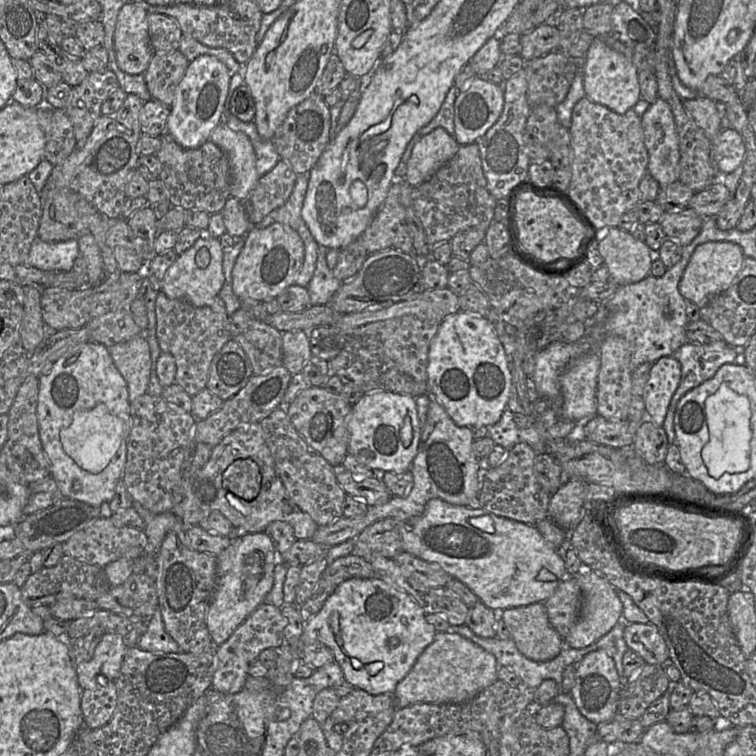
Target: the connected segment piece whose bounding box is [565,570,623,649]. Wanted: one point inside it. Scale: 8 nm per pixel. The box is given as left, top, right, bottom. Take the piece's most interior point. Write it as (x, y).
(601, 608)

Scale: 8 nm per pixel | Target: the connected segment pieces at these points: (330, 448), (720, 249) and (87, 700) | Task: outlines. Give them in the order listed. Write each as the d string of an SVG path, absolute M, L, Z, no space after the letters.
M322 386L308 387L286 406L286 414L305 442L333 467L342 464L348 453L350 434L347 421L352 405L340 394L333 394Z
M709 241L698 245L679 282L681 295L699 308L713 297L726 291L740 272L745 255L742 248L735 243L726 241Z
M97 675L81 692L83 726L97 729L112 718L117 704L117 689L113 680Z

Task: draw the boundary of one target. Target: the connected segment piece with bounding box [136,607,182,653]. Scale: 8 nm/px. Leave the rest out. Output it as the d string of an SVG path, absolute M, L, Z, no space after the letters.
M159 607L148 622L147 630L138 640L136 647L151 653L182 653L178 643L165 630Z

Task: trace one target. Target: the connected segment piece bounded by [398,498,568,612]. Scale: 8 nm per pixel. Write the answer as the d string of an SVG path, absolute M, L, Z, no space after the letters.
M430 499L423 513L406 521L399 521L398 532L403 551L427 562L438 564L454 579L466 585L487 608L494 612L533 603L544 603L566 578L564 559L550 545L535 525L497 516L480 507L466 507Z

